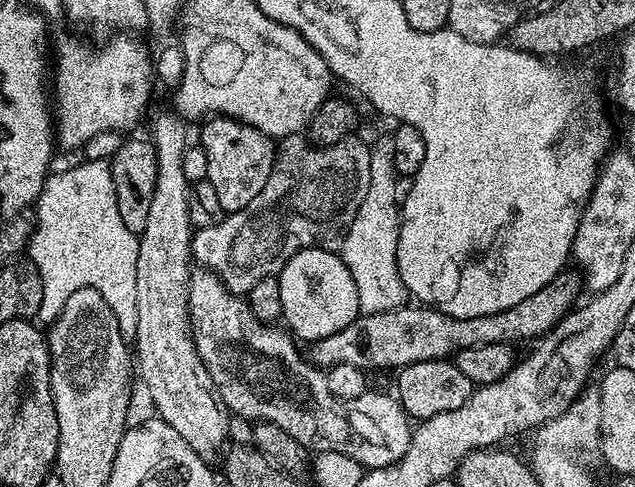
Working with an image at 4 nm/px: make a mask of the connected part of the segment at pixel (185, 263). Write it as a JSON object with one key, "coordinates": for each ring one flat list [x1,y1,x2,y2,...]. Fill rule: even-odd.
{"coordinates":[[175,112,160,114,152,122,150,141,158,156,158,180,154,184,154,200,150,200,150,216,146,219,146,228,139,234,138,248,138,284,136,285,136,307,138,324,134,339,134,358,138,363,138,378,144,381,152,402,156,405,159,421,170,424,202,461,212,464,225,453,229,445,228,417,230,411,216,391,202,356,198,356,192,339,192,321,188,318,188,281,192,279,194,259,192,257,192,236,190,212,187,210,190,197,190,184,186,172,182,170,182,158,186,156,190,139,189,123]]}

